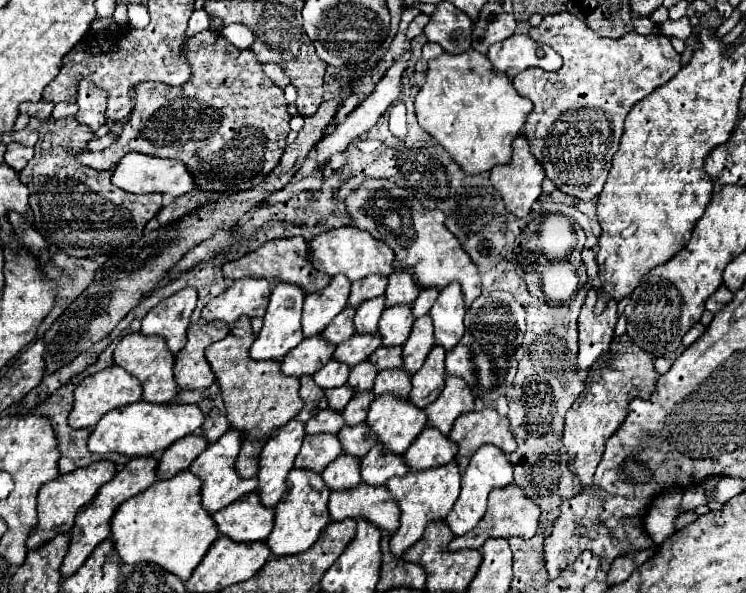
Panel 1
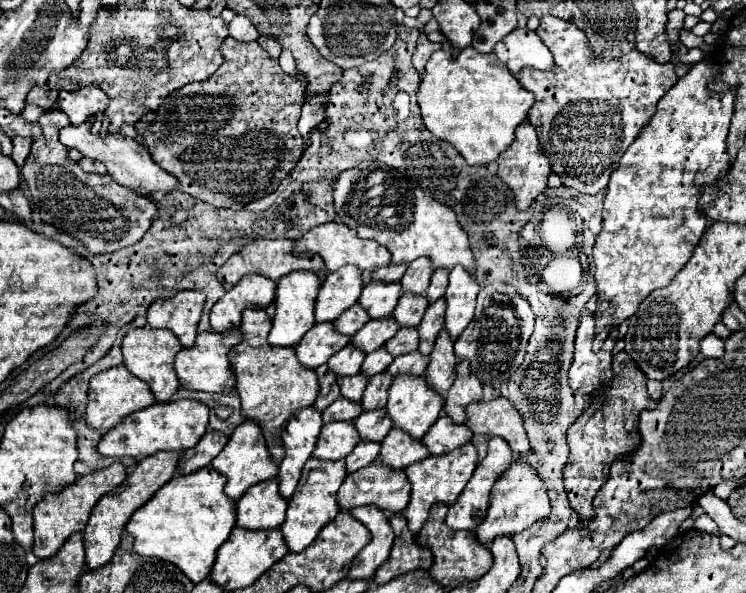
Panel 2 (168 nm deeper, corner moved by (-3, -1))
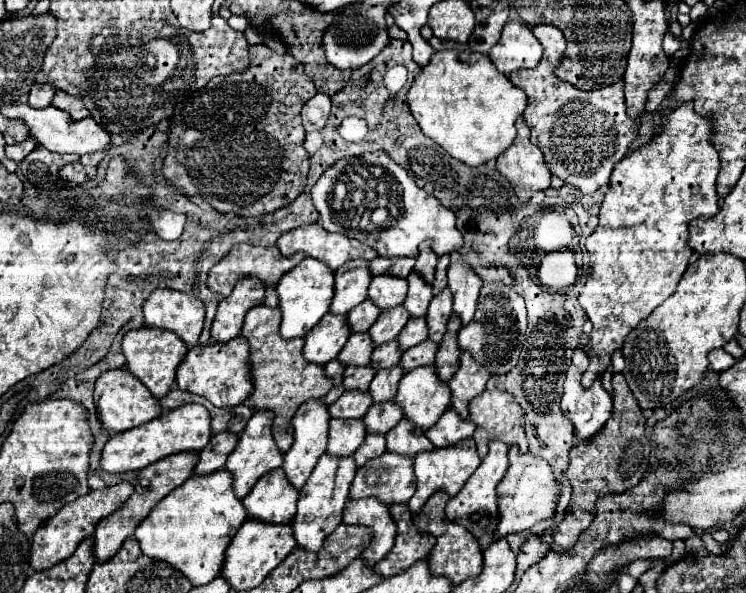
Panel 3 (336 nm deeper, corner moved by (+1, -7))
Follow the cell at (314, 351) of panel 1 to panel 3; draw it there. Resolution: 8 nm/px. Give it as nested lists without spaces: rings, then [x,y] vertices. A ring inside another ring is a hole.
[[[327,313],[325,319],[321,319],[321,323],[313,327],[313,331],[309,331],[309,335],[305,337],[305,349],[303,349],[307,361],[325,365],[339,355],[339,351],[343,349],[343,345],[351,335],[349,323],[345,319],[347,319],[347,313],[343,315]]]

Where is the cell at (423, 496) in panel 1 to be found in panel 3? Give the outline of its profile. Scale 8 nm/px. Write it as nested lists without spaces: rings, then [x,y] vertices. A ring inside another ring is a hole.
[[[463,439],[451,447],[435,447],[431,451],[423,451],[415,455],[415,477],[417,477],[417,491],[409,499],[409,509],[417,513],[425,501],[439,489],[445,489],[451,497],[461,491],[465,481],[475,473],[475,469],[481,465],[481,457],[477,455],[477,445],[473,439]]]

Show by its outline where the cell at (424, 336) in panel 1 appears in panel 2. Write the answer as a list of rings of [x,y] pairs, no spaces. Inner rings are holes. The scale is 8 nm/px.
[[[445,299],[435,301],[427,307],[423,321],[419,325],[419,353],[429,355],[433,351],[435,339],[443,329],[443,315],[445,315]]]

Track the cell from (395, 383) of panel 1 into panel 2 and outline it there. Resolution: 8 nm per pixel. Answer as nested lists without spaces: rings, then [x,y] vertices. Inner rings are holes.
[[[417,351],[407,353],[405,357],[397,357],[387,369],[385,373],[389,373],[391,377],[399,377],[399,375],[413,375],[413,377],[423,377],[425,369],[427,369],[427,357],[421,357]]]

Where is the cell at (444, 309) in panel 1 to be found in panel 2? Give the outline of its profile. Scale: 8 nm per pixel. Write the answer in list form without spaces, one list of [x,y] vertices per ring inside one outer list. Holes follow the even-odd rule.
[[[453,267],[449,273],[449,287],[445,293],[445,329],[453,339],[457,339],[463,333],[463,329],[471,323],[477,293],[479,285],[475,283],[475,279],[469,273],[465,273],[465,269]]]

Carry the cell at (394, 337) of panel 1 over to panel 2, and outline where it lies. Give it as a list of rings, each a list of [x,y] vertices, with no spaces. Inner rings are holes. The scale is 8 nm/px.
[[[421,293],[421,297],[401,295],[401,299],[397,301],[397,307],[393,311],[393,319],[399,323],[399,327],[417,327],[423,319],[427,305],[429,303],[425,301],[425,293]]]

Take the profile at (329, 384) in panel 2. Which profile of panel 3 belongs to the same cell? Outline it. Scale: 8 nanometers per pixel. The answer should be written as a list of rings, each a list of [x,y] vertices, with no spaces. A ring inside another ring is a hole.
[[[333,359],[333,361],[329,361],[325,365],[325,371],[327,371],[325,375],[329,375],[333,379],[333,389],[323,399],[325,399],[327,405],[331,405],[331,403],[335,403],[345,393],[345,387],[343,387],[343,371],[345,371],[345,365],[341,361]]]

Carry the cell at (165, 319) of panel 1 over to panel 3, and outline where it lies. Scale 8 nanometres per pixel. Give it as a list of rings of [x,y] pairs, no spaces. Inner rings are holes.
[[[157,289],[145,301],[143,315],[147,327],[169,329],[193,347],[197,345],[203,329],[205,305],[195,295],[173,289]]]

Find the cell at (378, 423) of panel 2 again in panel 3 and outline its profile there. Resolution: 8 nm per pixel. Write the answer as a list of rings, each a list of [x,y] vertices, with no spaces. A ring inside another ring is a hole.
[[[383,401],[383,403],[373,403],[363,421],[369,433],[387,433],[403,419],[403,415],[405,415],[403,409],[395,401]]]

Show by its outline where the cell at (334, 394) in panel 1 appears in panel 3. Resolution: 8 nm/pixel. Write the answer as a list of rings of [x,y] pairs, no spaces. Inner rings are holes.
[[[363,365],[363,367],[347,367],[345,369],[345,379],[343,379],[343,385],[347,391],[353,391],[353,389],[359,389],[359,391],[367,391],[369,389],[369,383],[375,375],[375,369],[371,365]]]

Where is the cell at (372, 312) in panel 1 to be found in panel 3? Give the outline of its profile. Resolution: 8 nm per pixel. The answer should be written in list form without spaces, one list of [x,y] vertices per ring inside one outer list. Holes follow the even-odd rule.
[[[375,275],[369,285],[369,299],[379,309],[391,309],[403,303],[407,295],[407,279],[393,275]]]

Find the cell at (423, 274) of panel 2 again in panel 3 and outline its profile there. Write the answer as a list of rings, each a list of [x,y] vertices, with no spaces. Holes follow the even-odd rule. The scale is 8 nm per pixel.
[[[423,241],[421,247],[419,247],[419,255],[417,255],[417,265],[415,265],[415,271],[423,275],[423,279],[427,283],[433,283],[433,277],[435,277],[435,267],[437,267],[437,255],[435,251],[431,249],[431,243],[429,241]]]

